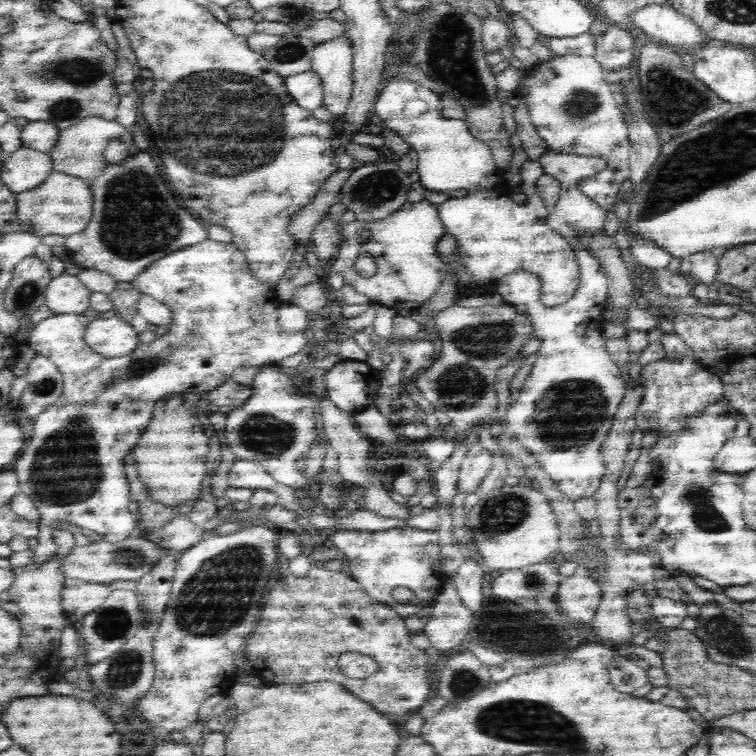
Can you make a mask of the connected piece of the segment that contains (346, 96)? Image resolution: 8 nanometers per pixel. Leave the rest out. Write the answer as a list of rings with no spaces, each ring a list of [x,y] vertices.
[[[346,28],[342,36],[316,45],[311,54],[311,68],[320,75],[323,84],[323,107],[334,117],[342,117],[350,104],[354,90],[354,45]]]

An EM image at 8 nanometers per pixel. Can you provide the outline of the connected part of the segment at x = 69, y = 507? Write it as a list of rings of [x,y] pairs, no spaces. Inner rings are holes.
[[[206,239],[196,246],[188,246],[189,248],[174,252],[155,264],[146,267],[132,282],[132,286],[140,291],[143,295],[150,296],[159,300],[163,305],[166,305],[172,311],[172,326],[168,329],[167,334],[163,337],[156,338],[155,342],[149,345],[140,343],[138,348],[128,356],[119,356],[116,358],[106,358],[96,353],[92,347],[88,346],[84,334],[89,324],[86,317],[81,314],[67,314],[67,315],[52,315],[44,320],[35,322],[29,329],[27,340],[23,343],[28,346],[32,352],[40,356],[47,356],[59,369],[63,376],[63,393],[54,404],[46,412],[42,412],[34,421],[34,432],[32,438],[26,446],[26,450],[22,452],[18,460],[15,460],[13,466],[16,466],[16,473],[18,473],[18,480],[20,481],[20,492],[29,496],[33,502],[32,506],[38,509],[41,519],[39,520],[39,545],[34,550],[32,556],[32,563],[39,563],[48,557],[51,557],[57,552],[56,545],[51,540],[51,533],[49,531],[49,523],[53,520],[61,520],[79,526],[79,528],[88,528],[92,532],[99,534],[104,541],[110,544],[118,544],[124,542],[126,538],[133,535],[133,528],[135,527],[135,517],[128,511],[129,502],[129,488],[124,472],[122,472],[122,464],[124,455],[130,453],[134,448],[134,442],[138,440],[140,432],[144,430],[144,426],[150,420],[150,412],[158,400],[162,400],[174,394],[179,393],[194,393],[197,395],[206,396],[206,393],[212,392],[221,382],[231,379],[232,374],[236,372],[236,368],[244,368],[244,366],[262,366],[264,364],[282,363],[283,358],[289,356],[298,356],[299,352],[306,351],[308,347],[308,337],[306,331],[298,332],[298,334],[283,334],[279,332],[276,326],[276,315],[278,307],[280,307],[280,300],[277,294],[271,288],[260,284],[252,275],[244,254],[239,249],[230,244],[222,244],[221,242],[214,242],[213,240]]]

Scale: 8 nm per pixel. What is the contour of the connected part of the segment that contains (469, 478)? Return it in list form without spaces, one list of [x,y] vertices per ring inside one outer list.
[[[480,442],[472,444],[464,452],[462,460],[462,470],[460,470],[460,490],[464,492],[474,492],[478,488],[482,476],[490,470],[492,466],[492,452],[486,450]]]

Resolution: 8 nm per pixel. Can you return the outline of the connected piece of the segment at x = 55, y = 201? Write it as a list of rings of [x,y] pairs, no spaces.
[[[63,172],[53,174],[39,187],[29,192],[22,192],[16,196],[16,212],[20,230],[38,238],[48,234],[56,236],[74,236],[88,228],[92,220],[92,190],[91,184],[76,176]]]

